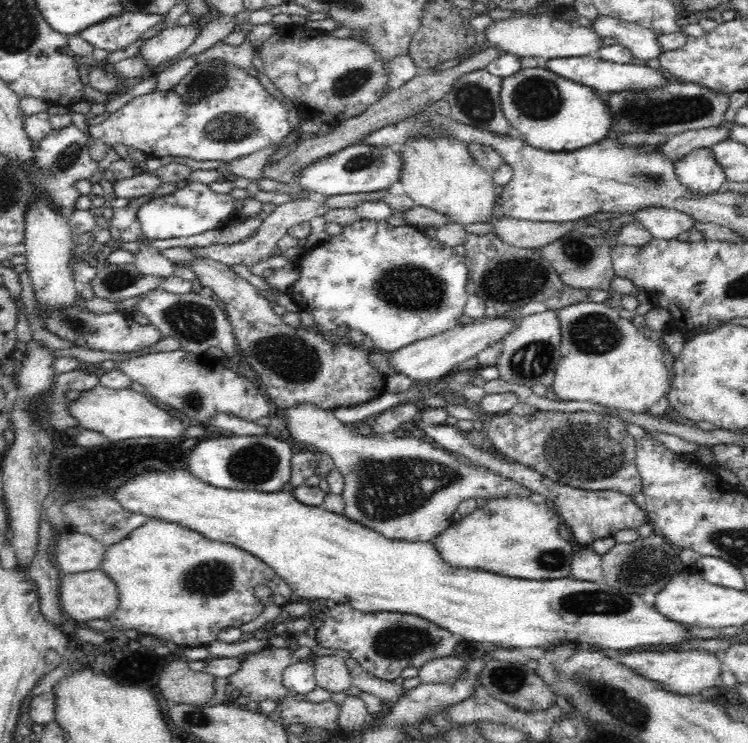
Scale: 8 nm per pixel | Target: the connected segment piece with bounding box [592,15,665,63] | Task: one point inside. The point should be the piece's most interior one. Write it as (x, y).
(643, 44)

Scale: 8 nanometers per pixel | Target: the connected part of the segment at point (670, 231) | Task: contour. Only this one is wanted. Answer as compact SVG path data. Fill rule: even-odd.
M646 208L644 211L634 212L634 217L656 239L674 240L680 234L695 228L692 216L673 208Z

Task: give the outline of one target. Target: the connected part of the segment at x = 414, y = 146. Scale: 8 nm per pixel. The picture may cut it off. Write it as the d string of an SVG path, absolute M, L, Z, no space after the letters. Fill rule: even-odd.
M418 136L408 140L406 144L400 146L400 153L404 157L404 170L401 172L401 179L405 193L418 206L430 208L440 215L447 216L452 223L462 226L468 224L478 224L478 222L488 223L493 218L494 201L496 200L496 184L493 181L493 172L487 171L475 162L470 154L467 144L451 138L451 136Z

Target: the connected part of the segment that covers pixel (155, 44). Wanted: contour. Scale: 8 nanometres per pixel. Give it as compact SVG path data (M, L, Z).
M192 22L188 26L176 24L145 40L134 57L142 57L146 66L158 71L166 67L166 63L178 58L198 36L198 22Z

